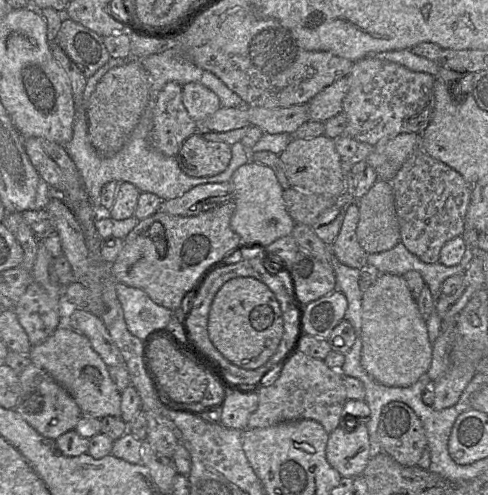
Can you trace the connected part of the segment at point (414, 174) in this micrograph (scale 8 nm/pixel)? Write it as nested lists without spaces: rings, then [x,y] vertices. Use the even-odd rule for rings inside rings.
[[[418,148],[411,154],[411,156],[404,162],[401,169],[398,171],[396,176],[390,182],[392,184],[394,192],[394,203],[399,223],[401,242],[405,245],[408,251],[417,256],[421,261],[425,263],[438,262],[442,246],[452,238],[462,236],[464,232],[465,216],[471,199],[472,184],[467,183],[457,171],[455,171],[448,165],[430,157],[421,148]]]

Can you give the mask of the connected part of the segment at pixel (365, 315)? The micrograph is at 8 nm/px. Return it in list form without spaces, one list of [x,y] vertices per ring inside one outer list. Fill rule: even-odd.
[[[381,273],[362,294],[361,365],[377,382],[408,387],[427,375],[432,360],[427,320],[419,311],[403,276]]]

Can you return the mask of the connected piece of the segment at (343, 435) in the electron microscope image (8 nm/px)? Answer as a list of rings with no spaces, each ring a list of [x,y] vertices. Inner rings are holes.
[[[347,421],[329,433],[326,458],[342,477],[363,475],[370,457],[370,440],[364,422]]]

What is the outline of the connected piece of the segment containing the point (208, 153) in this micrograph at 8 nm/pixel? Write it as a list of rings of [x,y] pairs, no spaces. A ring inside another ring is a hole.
[[[197,131],[188,137],[176,155],[181,170],[191,177],[212,177],[225,171],[232,157],[231,146],[209,141]]]

